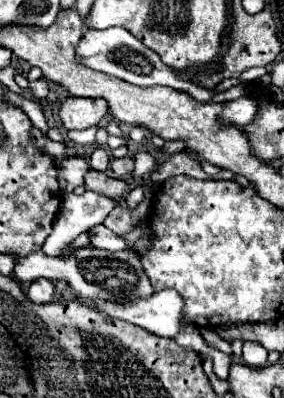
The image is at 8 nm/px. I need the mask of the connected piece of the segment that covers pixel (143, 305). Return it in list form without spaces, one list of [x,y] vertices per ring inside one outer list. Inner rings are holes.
[[[168,288],[142,300],[132,300],[128,304],[106,300],[94,300],[92,304],[110,318],[130,322],[134,326],[144,328],[146,332],[164,338],[174,338],[178,330],[184,326],[184,320],[180,318],[182,298]]]

